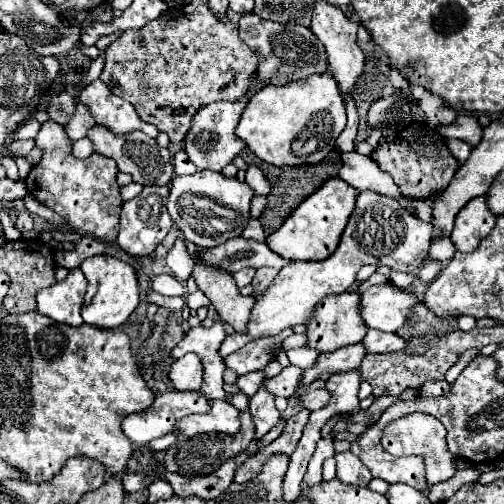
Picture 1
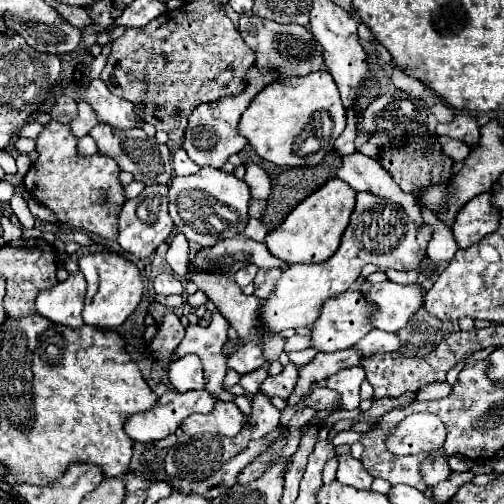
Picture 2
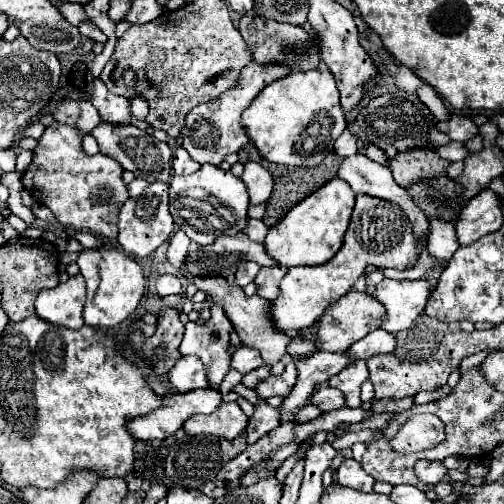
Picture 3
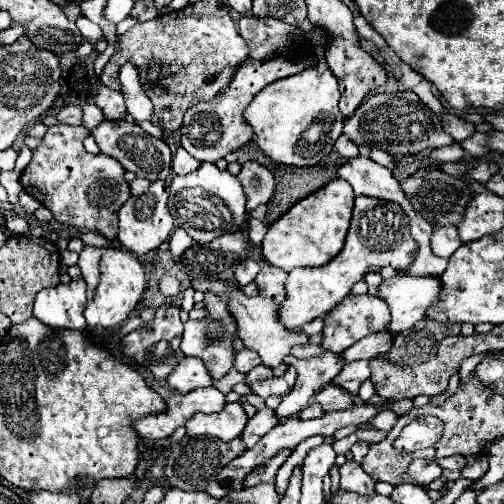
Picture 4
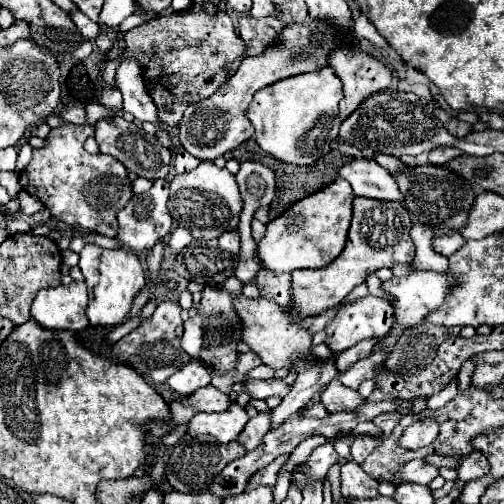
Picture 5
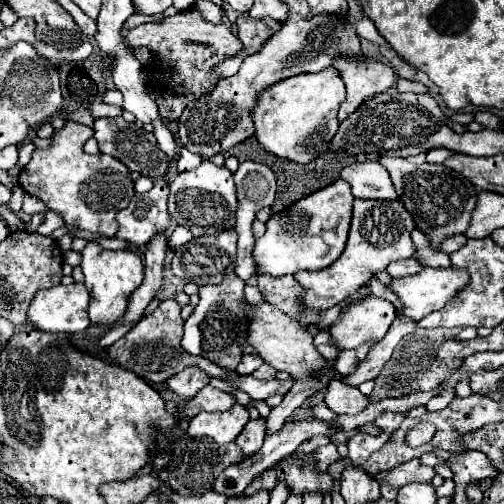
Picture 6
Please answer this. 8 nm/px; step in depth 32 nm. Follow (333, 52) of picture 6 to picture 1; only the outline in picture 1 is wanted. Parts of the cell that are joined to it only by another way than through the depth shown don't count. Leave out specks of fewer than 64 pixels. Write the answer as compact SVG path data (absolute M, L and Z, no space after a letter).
M252 74L252 88L242 98L238 98L236 102L216 102L216 104L202 106L192 116L192 126L190 126L188 134L186 134L184 150L186 150L188 158L200 170L204 170L204 168L208 168L208 170L222 170L246 146L244 140L240 140L234 130L236 130L236 124L238 124L238 120L240 120L240 116L242 116L242 112L244 112L248 100L250 100L250 96L256 94L260 88L264 88L264 82L258 78L258 74Z

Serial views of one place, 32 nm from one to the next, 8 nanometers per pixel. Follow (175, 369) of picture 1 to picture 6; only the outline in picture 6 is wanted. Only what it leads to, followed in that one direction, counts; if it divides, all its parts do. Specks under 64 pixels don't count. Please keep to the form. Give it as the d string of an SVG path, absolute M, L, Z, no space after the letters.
M186 368L184 372L178 372L176 376L172 376L172 378L166 382L166 386L168 386L174 394L178 394L184 402L188 402L188 400L192 400L208 382L210 382L210 378L208 378L204 372L200 372L200 368Z

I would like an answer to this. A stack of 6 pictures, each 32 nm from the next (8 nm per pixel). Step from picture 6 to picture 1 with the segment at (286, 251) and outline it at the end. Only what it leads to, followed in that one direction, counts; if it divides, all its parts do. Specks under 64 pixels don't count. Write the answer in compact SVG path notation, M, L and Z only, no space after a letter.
M340 178L326 180L312 196L308 196L288 218L286 222L266 238L266 244L290 262L310 262L310 260L324 260L328 258L340 242L340 236L348 224L356 202L356 190L350 184L344 184Z

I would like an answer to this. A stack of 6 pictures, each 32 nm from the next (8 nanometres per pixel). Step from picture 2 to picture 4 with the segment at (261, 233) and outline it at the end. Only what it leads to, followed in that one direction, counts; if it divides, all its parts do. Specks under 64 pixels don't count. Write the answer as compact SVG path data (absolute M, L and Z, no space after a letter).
M250 218L250 224L248 226L250 226L250 240L254 244L260 244L264 240L264 234L266 234L266 224L262 224L260 220Z

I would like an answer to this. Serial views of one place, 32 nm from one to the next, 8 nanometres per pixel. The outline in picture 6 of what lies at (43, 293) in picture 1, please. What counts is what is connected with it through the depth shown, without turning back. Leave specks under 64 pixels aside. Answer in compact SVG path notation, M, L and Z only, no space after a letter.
M84 284L54 286L36 292L28 308L28 326L52 334L78 334L90 326L90 294Z

